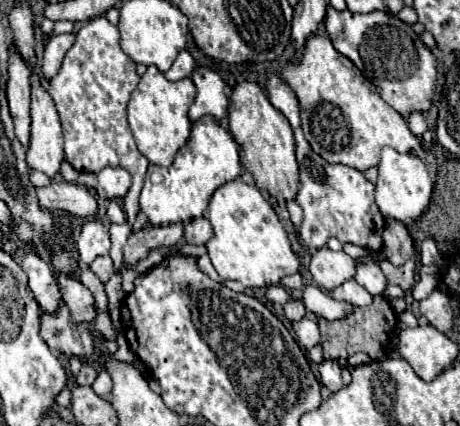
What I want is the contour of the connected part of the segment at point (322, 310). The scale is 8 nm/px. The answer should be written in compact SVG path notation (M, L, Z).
M308 285L302 291L302 297L300 299L302 299L302 303L306 305L308 311L312 311L316 317L326 317L328 321L340 319L340 317L344 317L346 313L352 311L352 305L350 303L334 301L328 293L322 293L316 285Z

